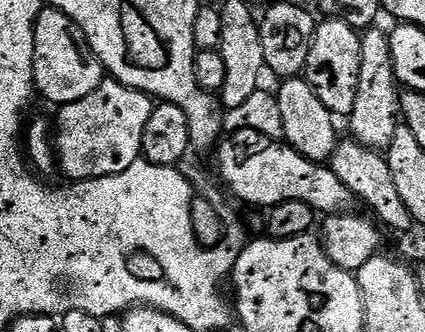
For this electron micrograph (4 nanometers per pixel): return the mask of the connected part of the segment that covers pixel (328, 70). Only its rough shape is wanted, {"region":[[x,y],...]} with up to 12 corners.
{"region":[[317,24],[306,80],[334,115],[358,99],[361,34]]}

